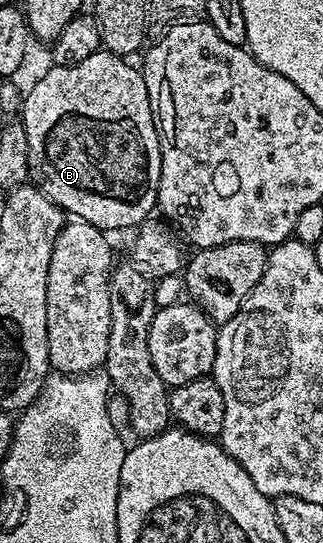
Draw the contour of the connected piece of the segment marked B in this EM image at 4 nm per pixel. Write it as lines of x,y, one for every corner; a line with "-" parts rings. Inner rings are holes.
96,50
87,60
70,66
50,65
49,71
30,88
29,94
24,95
19,111
21,127
27,132
27,148
29,149
29,176
32,185
42,190
55,205
60,206
66,215
74,219
91,224
104,232
111,230
125,230
128,226
137,228
145,219
154,213
157,204
157,185
161,175
161,135
157,133
157,120
153,116
151,100
147,92
144,73
132,66
132,61
126,60
122,55
113,54
110,50

